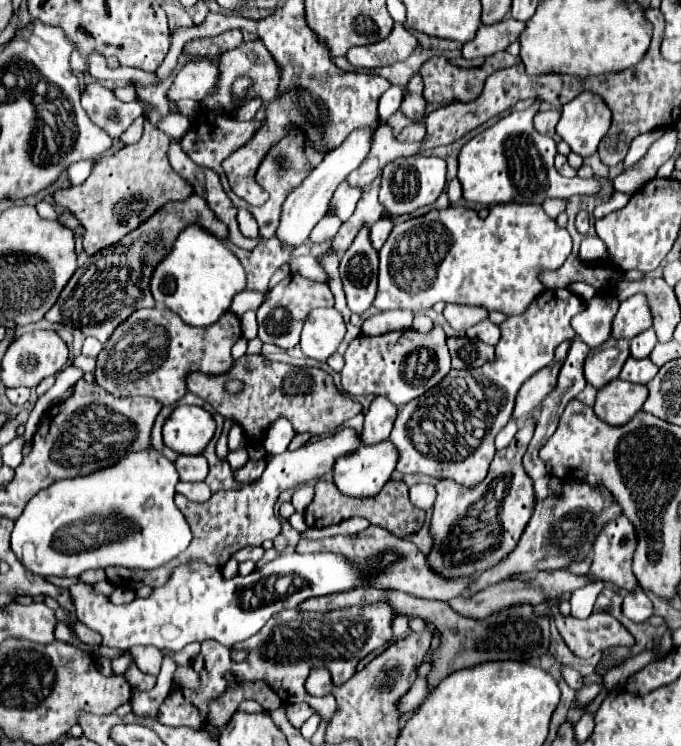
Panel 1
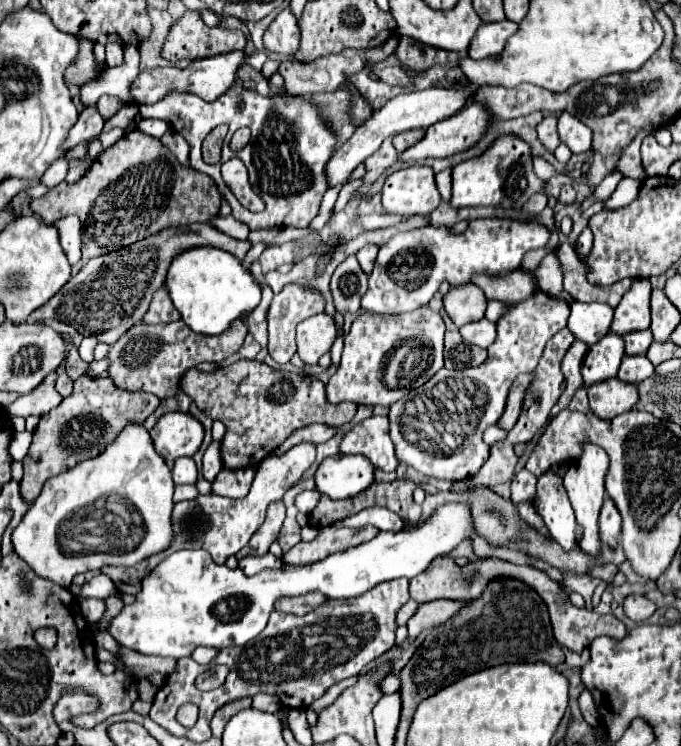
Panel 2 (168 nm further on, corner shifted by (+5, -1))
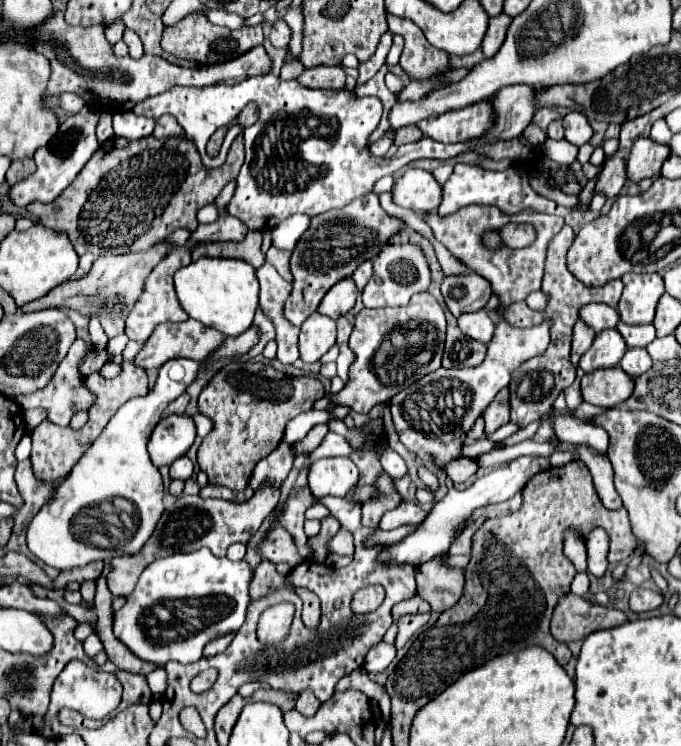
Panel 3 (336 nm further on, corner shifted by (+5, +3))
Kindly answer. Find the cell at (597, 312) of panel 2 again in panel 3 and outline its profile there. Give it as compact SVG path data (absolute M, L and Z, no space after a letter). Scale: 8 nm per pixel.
M592 302L580 308L580 320L592 328L594 332L606 330L606 328L616 328L618 324L618 312L608 306L608 304L600 304L600 302Z

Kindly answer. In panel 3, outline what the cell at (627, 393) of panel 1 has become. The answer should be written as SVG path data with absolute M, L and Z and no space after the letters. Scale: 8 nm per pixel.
M622 368L596 370L582 378L582 398L600 408L614 408L634 392L634 380Z

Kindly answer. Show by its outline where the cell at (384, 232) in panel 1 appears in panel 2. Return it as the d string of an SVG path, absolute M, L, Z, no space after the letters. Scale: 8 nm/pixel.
M366 246L366 248L362 248L362 250L356 254L356 258L358 258L358 262L360 262L360 266L362 266L362 270L364 270L366 274L372 272L372 266L374 266L374 260L376 260L376 252L378 252L376 246Z

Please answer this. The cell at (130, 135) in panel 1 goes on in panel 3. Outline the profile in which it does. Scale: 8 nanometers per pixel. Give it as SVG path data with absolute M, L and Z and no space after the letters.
M102 112L100 122L98 122L96 136L98 136L98 142L100 144L104 144L106 140L110 140L114 136L114 130L112 130L112 114L110 112Z

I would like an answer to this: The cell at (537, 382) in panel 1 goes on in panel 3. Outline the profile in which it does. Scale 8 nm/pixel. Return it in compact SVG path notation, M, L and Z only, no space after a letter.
M508 388L500 390L500 394L494 398L494 402L488 406L482 418L486 420L486 434L496 432L500 426L510 422L510 390Z

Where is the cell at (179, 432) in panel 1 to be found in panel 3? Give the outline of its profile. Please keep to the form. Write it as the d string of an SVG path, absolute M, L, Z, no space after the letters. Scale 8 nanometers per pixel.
M170 414L162 418L162 422L154 428L152 438L148 442L148 452L152 462L162 468L170 466L176 458L184 456L196 438L196 426L192 416Z

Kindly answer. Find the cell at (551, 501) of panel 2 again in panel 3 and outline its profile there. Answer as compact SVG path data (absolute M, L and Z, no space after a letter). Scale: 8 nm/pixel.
M578 532L564 534L564 554L570 558L570 562L576 566L578 572L586 570L586 546L580 540Z

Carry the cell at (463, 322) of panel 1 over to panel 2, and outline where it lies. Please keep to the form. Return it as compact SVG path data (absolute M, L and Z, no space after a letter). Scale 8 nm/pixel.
M472 282L464 286L450 286L450 290L444 294L444 308L452 322L460 328L468 322L484 318L486 296Z

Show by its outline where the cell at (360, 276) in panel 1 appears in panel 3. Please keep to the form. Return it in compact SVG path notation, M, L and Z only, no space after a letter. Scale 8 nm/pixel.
M352 276L342 278L340 282L336 282L336 284L326 292L326 296L324 296L322 302L320 302L318 312L324 314L324 316L330 316L332 320L338 320L342 314L350 312L350 308L352 308L354 302L356 302L356 296L358 296L358 286L354 284Z

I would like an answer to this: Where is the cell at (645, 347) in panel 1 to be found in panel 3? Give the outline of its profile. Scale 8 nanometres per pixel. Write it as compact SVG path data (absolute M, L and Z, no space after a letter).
M620 322L616 328L622 334L622 338L626 340L626 344L634 346L634 348L644 348L644 346L648 346L656 338L656 330L654 330L652 324L646 324L646 326L628 326L628 324Z

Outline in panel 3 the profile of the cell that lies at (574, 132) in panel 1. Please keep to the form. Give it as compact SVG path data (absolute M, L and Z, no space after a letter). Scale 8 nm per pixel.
M570 112L564 116L564 136L574 146L582 146L592 138L592 128L584 118L584 114Z

